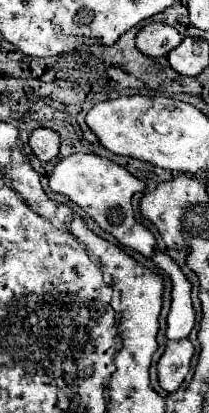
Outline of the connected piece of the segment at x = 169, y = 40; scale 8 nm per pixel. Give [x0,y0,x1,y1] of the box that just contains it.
[137,23,181,57]

